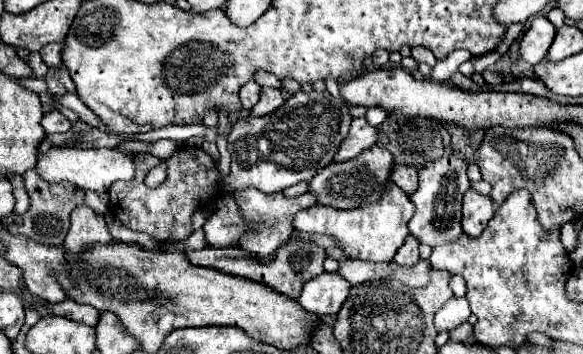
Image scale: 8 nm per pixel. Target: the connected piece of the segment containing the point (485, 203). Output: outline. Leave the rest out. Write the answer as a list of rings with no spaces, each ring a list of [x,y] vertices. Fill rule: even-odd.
[[[469,189],[463,197],[463,231],[469,237],[481,235],[481,231],[487,227],[489,219],[493,217],[493,201],[485,195],[481,195],[475,189]]]

